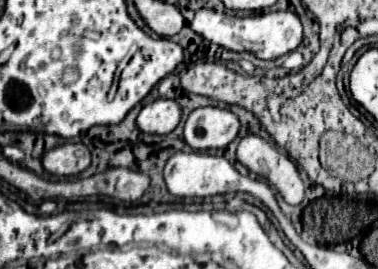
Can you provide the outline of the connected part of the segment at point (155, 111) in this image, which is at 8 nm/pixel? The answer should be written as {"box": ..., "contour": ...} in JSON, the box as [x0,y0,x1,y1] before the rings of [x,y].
{"box":[136,98,180,134],"contour":[[[158,98],[144,106],[136,118],[136,126],[144,134],[168,134],[180,122],[180,106],[174,100]]]}

